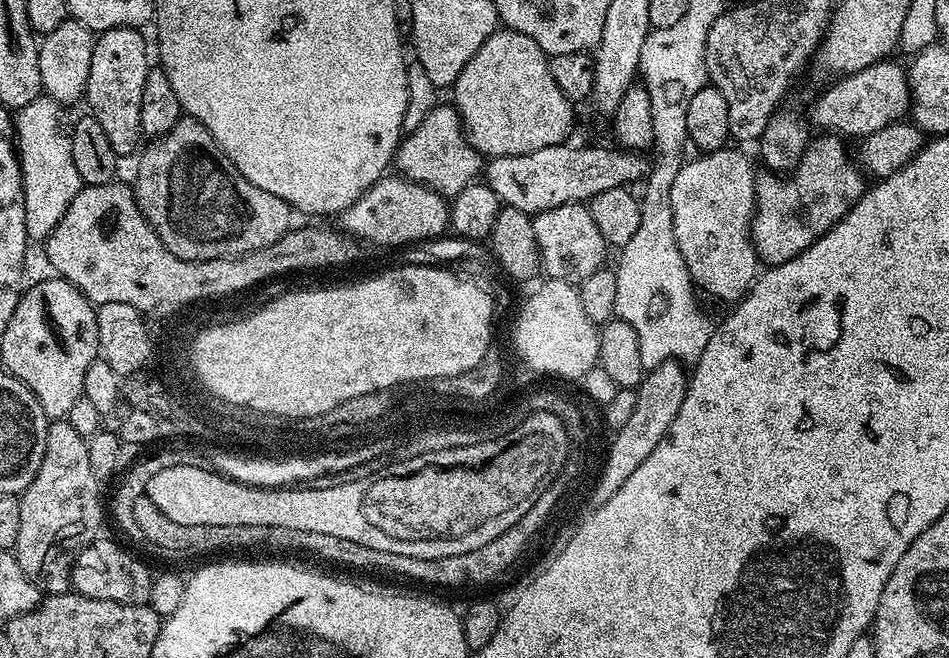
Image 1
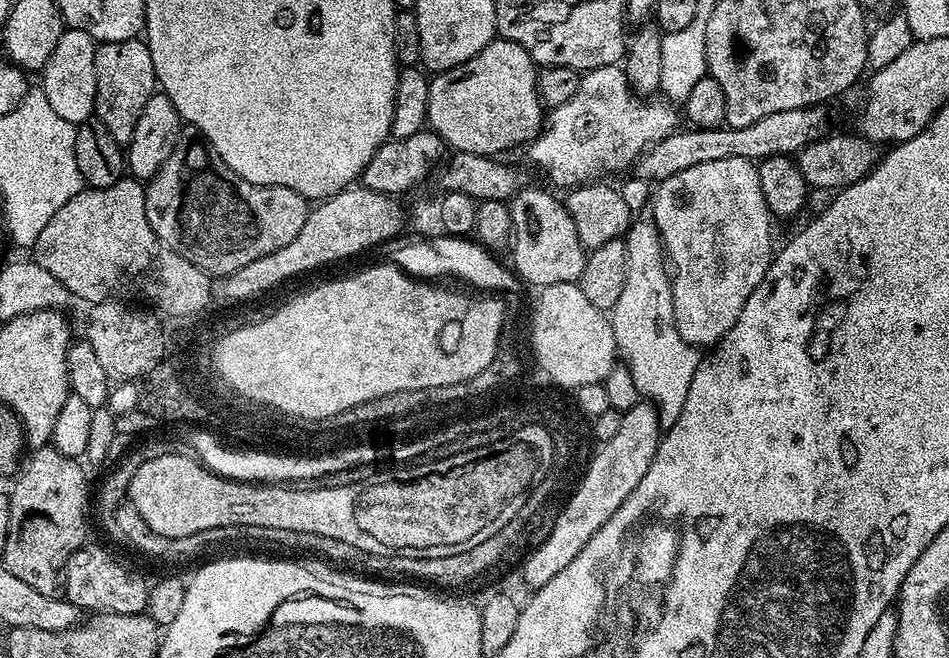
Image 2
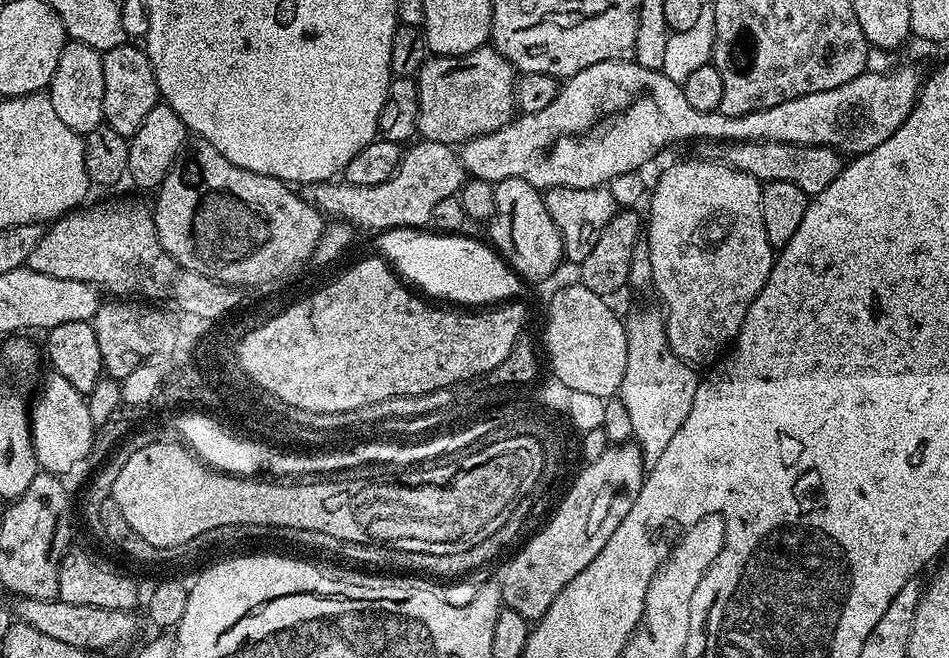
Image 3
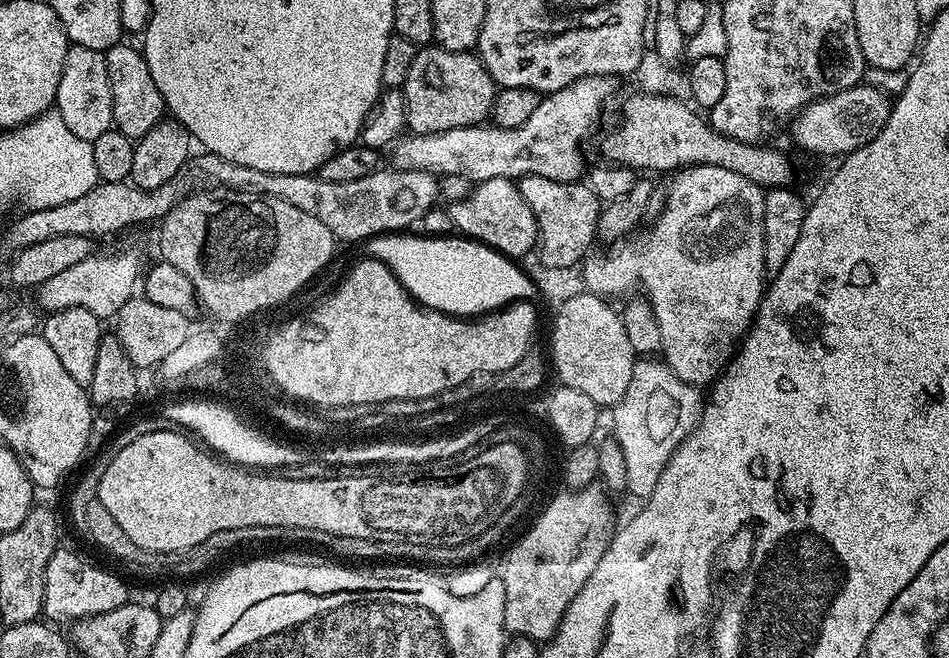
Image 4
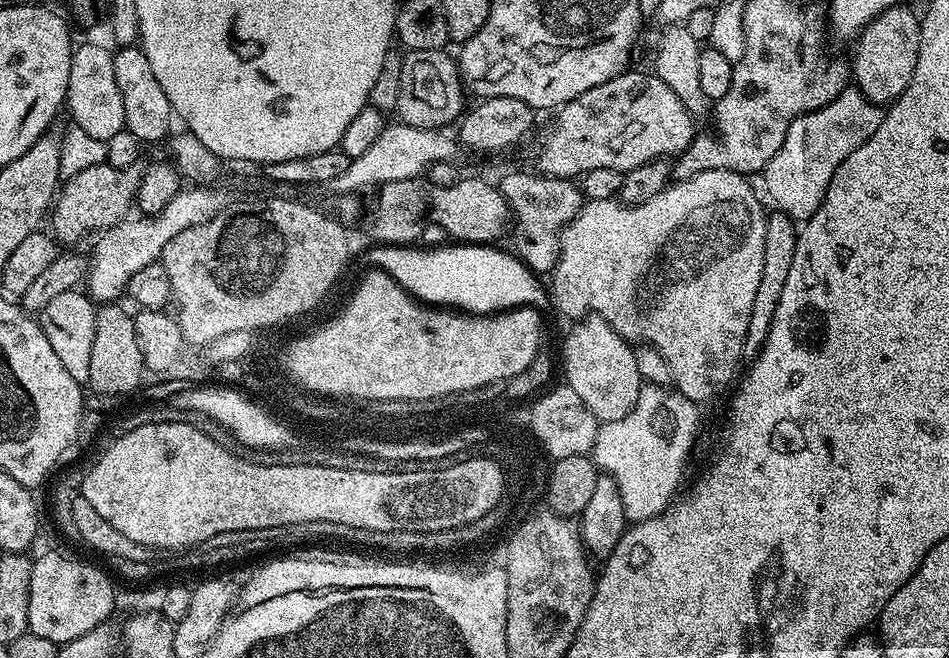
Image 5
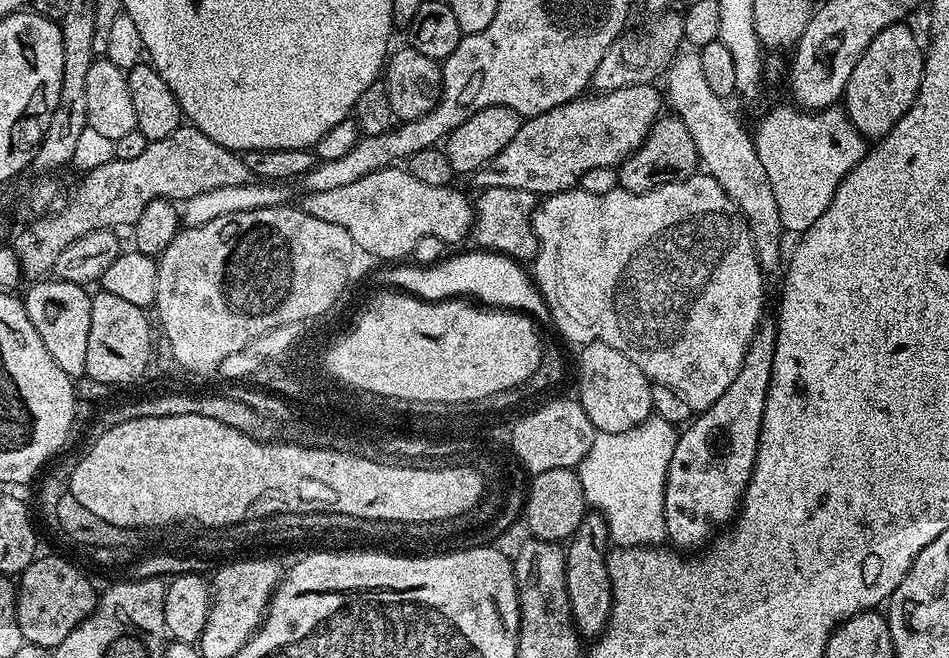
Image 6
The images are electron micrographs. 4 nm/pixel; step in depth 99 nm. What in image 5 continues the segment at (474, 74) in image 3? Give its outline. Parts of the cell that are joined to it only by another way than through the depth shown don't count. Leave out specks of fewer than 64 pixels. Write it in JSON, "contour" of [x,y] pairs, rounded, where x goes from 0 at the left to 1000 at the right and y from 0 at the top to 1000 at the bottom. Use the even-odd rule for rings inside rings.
{"contour":[[[440,76],[430,79],[425,87],[424,137],[419,141],[416,175],[432,191],[442,195],[471,196],[471,188],[479,190],[491,169],[489,146],[491,135],[485,119],[485,106],[479,90],[472,87],[468,76]]]}

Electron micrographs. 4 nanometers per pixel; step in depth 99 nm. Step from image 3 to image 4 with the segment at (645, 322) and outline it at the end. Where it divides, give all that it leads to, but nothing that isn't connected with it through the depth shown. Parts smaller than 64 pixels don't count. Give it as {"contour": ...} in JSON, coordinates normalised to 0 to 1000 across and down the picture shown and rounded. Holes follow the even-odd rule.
{"contour":[[[695,544],[671,546],[664,568],[660,599],[644,622],[644,661],[648,663],[655,691],[660,696],[660,733],[665,752],[686,754],[702,702],[714,678],[733,650],[740,625],[740,596],[737,588],[719,581],[714,568]]]}

